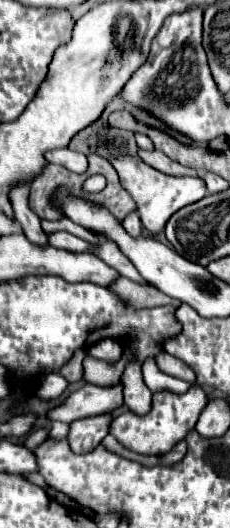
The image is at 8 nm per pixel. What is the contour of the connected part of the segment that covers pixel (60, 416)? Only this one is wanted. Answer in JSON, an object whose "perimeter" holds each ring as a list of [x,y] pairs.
{"perimeter":[[[83,386],[77,392],[69,394],[67,400],[47,412],[47,418],[61,420],[61,422],[75,422],[79,418],[113,412],[123,404],[123,388],[111,386],[111,388],[97,388],[97,386]]]}

